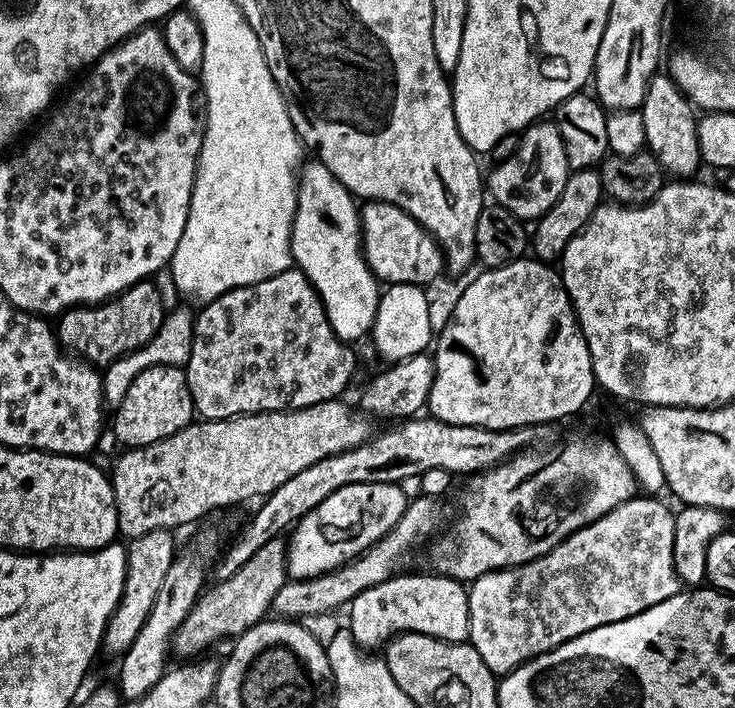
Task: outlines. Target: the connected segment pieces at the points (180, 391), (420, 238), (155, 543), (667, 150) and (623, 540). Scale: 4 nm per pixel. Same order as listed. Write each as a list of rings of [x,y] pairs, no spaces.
[[[154,366],[150,370],[142,370],[134,382],[130,382],[130,390],[126,390],[126,398],[115,405],[116,417],[111,417],[110,432],[125,449],[141,448],[157,444],[160,440],[170,438],[187,424],[193,423],[194,409],[192,395],[188,389],[188,374],[183,367]]]
[[[368,200],[360,208],[360,231],[364,261],[376,279],[389,284],[428,285],[442,276],[446,265],[444,254],[435,238],[410,214],[384,200]]]
[[[167,528],[150,530],[150,534],[138,534],[131,537],[126,544],[126,582],[122,586],[122,598],[108,619],[104,631],[103,651],[109,652],[113,658],[124,655],[130,646],[134,646],[134,638],[138,638],[138,630],[146,626],[146,618],[150,618],[150,610],[154,607],[154,600],[158,590],[169,573],[171,564],[178,553],[178,546],[171,531]]]
[[[667,74],[653,76],[638,110],[642,114],[642,126],[646,126],[644,142],[647,151],[655,156],[657,162],[664,167],[665,173],[672,178],[695,177],[692,175],[702,168],[700,147],[696,137],[698,112],[672,77]]]
[[[640,494],[570,534],[544,556],[525,564],[515,564],[513,568],[496,568],[471,581],[468,588],[468,640],[474,650],[482,654],[482,662],[486,662],[492,672],[507,674],[518,665],[598,626],[642,614],[642,610],[658,606],[658,602],[666,602],[666,598],[681,591],[681,588],[674,570],[673,509],[668,509],[660,498]]]

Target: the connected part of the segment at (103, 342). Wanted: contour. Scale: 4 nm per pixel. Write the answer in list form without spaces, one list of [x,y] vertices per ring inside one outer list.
[[[151,279],[140,280],[119,296],[95,306],[77,306],[60,313],[54,331],[61,349],[83,358],[93,366],[107,366],[127,352],[138,350],[158,334],[166,315],[164,296]]]

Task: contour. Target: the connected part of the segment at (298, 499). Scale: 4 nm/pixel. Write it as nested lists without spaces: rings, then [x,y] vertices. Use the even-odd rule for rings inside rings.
[[[408,418],[396,422],[393,428],[373,435],[364,443],[345,452],[322,458],[306,470],[298,470],[294,478],[282,482],[278,490],[263,497],[260,509],[248,520],[248,525],[237,536],[236,541],[217,559],[216,580],[238,574],[242,565],[250,562],[254,554],[266,546],[266,542],[283,537],[310,510],[314,510],[334,490],[349,488],[355,484],[400,484],[411,478],[418,478],[426,470],[446,470],[453,474],[479,474],[495,468],[510,456],[515,456],[535,438],[537,429],[526,428],[479,428],[447,424],[435,418]],[[284,532],[284,533],[283,533]],[[221,558],[221,560],[220,560]],[[220,560],[220,561],[219,561]]]

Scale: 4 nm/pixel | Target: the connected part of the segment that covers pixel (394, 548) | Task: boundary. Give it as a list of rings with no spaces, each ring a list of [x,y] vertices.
[[[417,495],[409,499],[408,505],[404,507],[402,518],[394,522],[391,530],[382,538],[378,538],[378,542],[374,542],[359,556],[353,556],[341,568],[335,568],[333,572],[324,572],[320,576],[311,576],[305,580],[291,578],[285,580],[282,590],[274,594],[271,611],[277,617],[296,622],[304,618],[300,616],[324,616],[327,612],[334,611],[335,608],[342,607],[343,609],[351,605],[353,598],[362,590],[370,590],[370,586],[378,586],[397,570],[403,569],[400,567],[403,566],[404,559],[427,536],[435,537],[441,531],[439,528],[444,524],[444,512],[440,509],[440,504],[439,499],[431,496]]]

